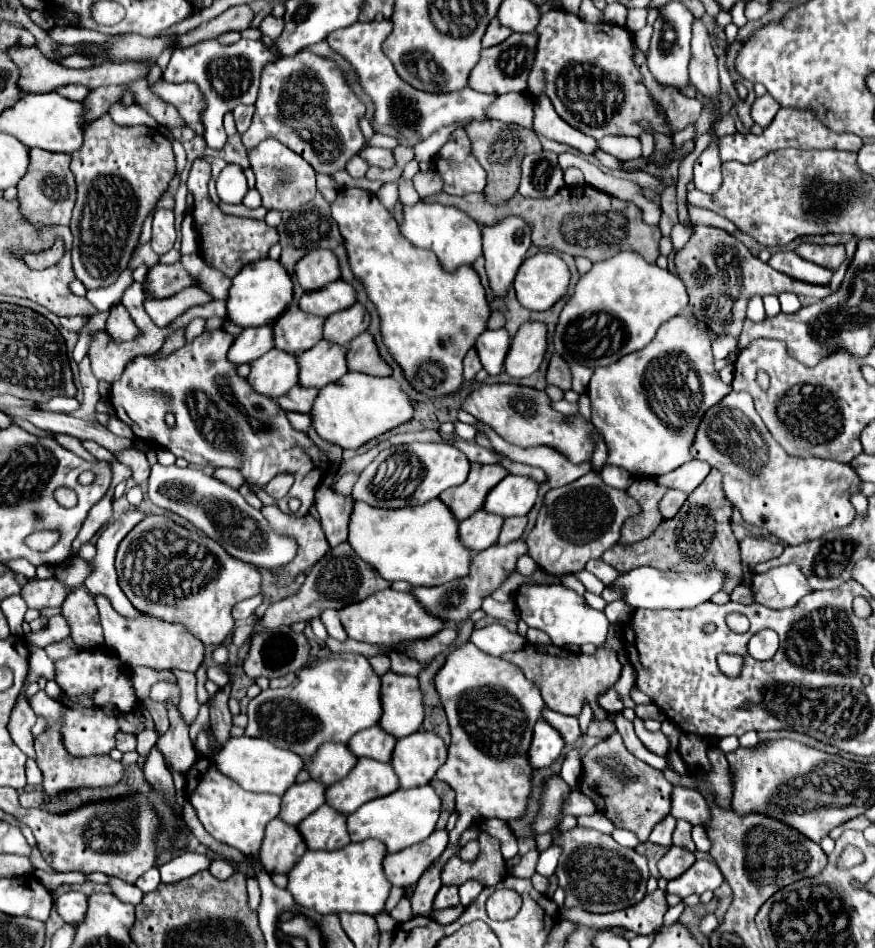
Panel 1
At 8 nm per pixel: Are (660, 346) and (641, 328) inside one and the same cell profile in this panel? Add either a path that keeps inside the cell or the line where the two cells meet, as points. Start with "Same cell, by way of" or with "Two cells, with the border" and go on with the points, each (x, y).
Two cells, with the border (594, 370), (615, 363), (621, 357), (644, 349), (655, 339), (659, 327), (665, 321), (686, 312)

